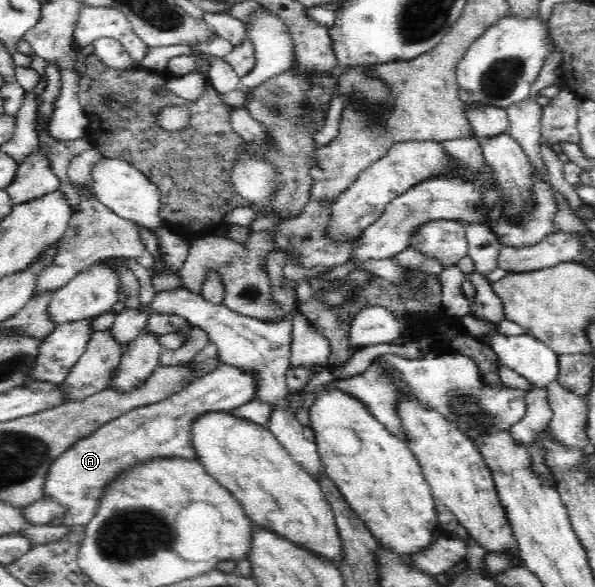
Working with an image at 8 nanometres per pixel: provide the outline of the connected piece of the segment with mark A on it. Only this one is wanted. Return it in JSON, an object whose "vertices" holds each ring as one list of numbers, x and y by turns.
{"vertices":[[221,363,215,371,203,375,168,399,133,408,97,428,91,435,77,441,59,459,51,463,45,496,53,496,69,506,64,525,86,526,99,511,101,497,107,487,125,471,153,459,188,459,198,461,193,442,193,425,207,413,231,411,255,398,254,377,246,371]]}

